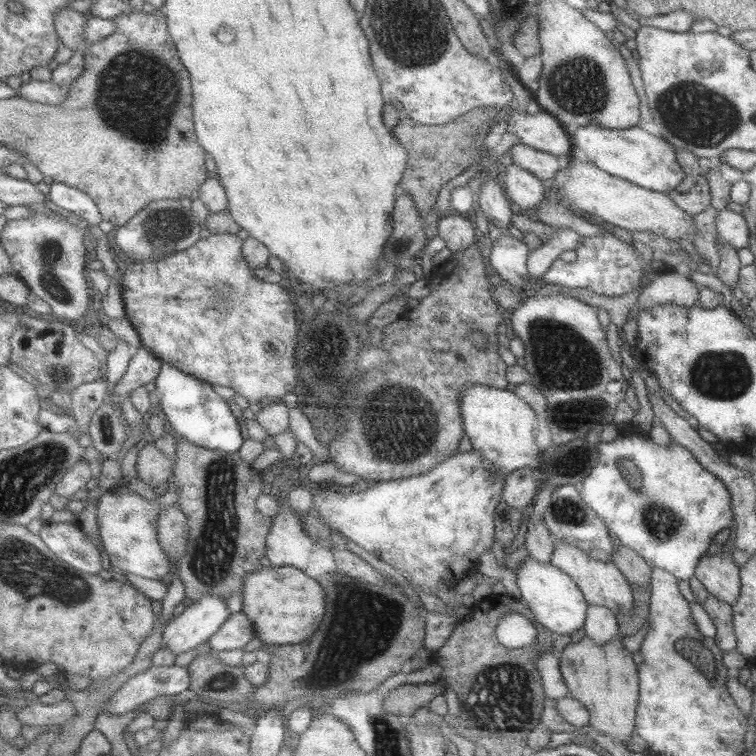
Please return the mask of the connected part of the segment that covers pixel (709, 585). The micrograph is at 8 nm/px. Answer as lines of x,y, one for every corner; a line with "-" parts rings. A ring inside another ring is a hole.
730,553
702,555
695,577
702,582
710,596
732,606
741,592
740,570

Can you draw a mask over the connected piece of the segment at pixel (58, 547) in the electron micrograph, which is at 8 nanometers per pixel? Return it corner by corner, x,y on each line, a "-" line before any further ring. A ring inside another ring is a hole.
48,522
43,525
40,534
46,544
73,569
92,575
104,570
104,556
100,548
77,522

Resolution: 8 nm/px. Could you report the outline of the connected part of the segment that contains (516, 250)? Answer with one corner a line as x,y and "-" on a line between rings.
503,234
493,242
489,262
507,285
522,291
534,281
528,274
527,260
530,253
530,248
523,240

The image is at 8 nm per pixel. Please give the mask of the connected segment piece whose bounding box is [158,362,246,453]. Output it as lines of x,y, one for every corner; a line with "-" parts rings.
170,362
164,364
158,386
158,390
164,394
162,403
176,435
185,436
190,442
204,445
207,449
225,450
227,453
237,453
244,446
246,438
240,422
234,416
232,406
214,390
215,386
180,370

